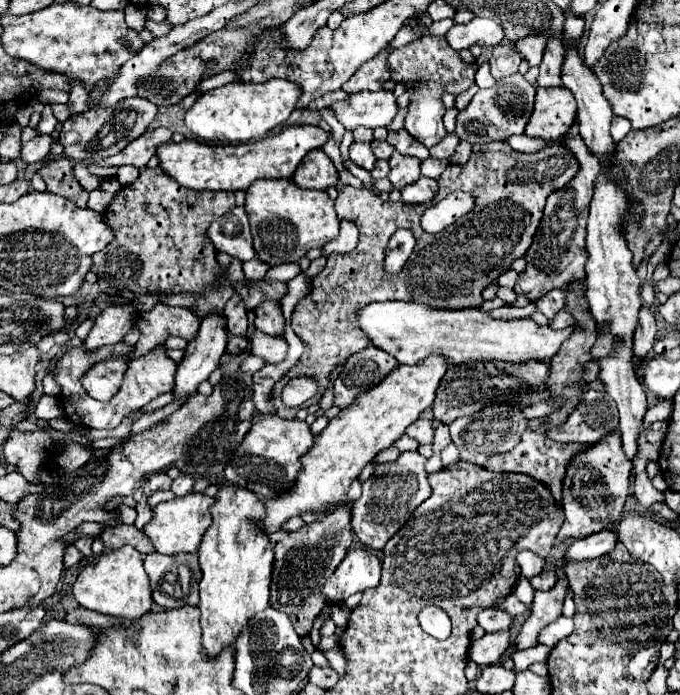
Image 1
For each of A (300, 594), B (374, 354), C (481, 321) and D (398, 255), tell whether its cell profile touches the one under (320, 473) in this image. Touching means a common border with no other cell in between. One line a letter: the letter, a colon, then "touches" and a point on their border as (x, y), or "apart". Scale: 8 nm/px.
A: touches (331, 506)
B: touches (369, 388)
C: touches (425, 358)
D: apart

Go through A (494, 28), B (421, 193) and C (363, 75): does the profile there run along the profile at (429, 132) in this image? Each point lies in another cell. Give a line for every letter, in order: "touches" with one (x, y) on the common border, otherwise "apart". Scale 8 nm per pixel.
A: touches (449, 44)
B: apart
C: touches (387, 65)

